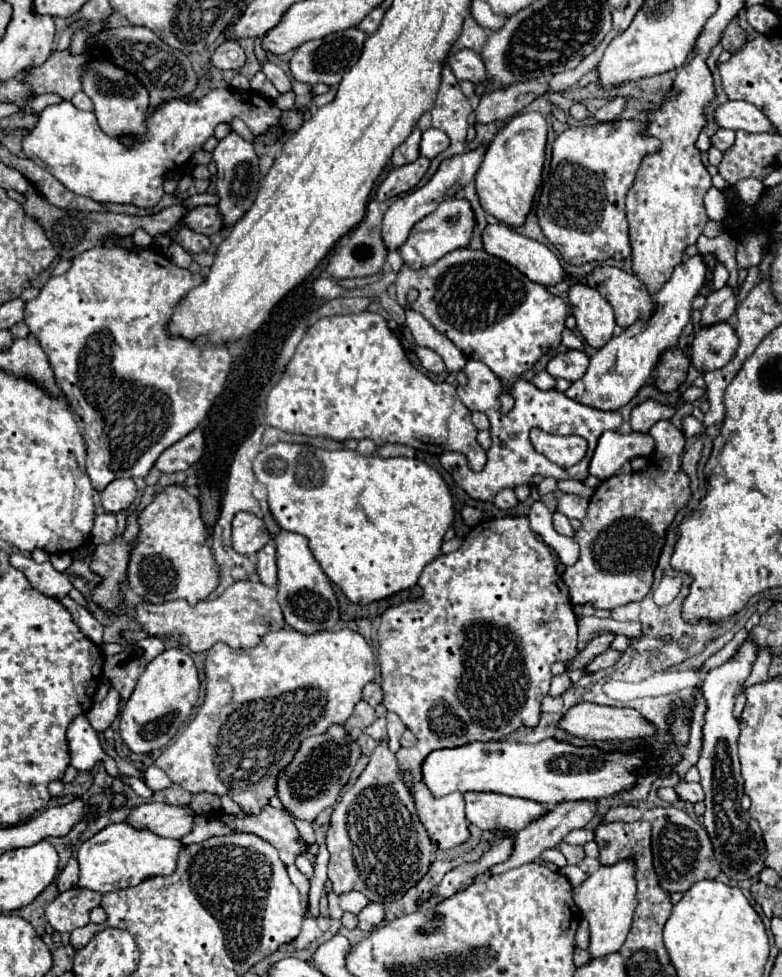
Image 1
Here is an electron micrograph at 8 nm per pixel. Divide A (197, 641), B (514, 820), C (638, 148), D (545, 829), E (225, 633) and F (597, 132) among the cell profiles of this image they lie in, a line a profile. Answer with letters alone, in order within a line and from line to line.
A E
B
C F
D

